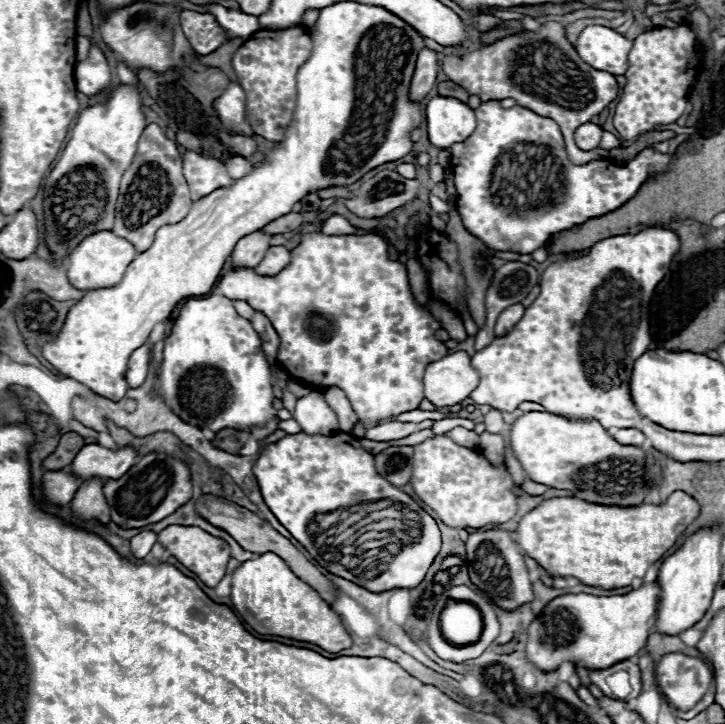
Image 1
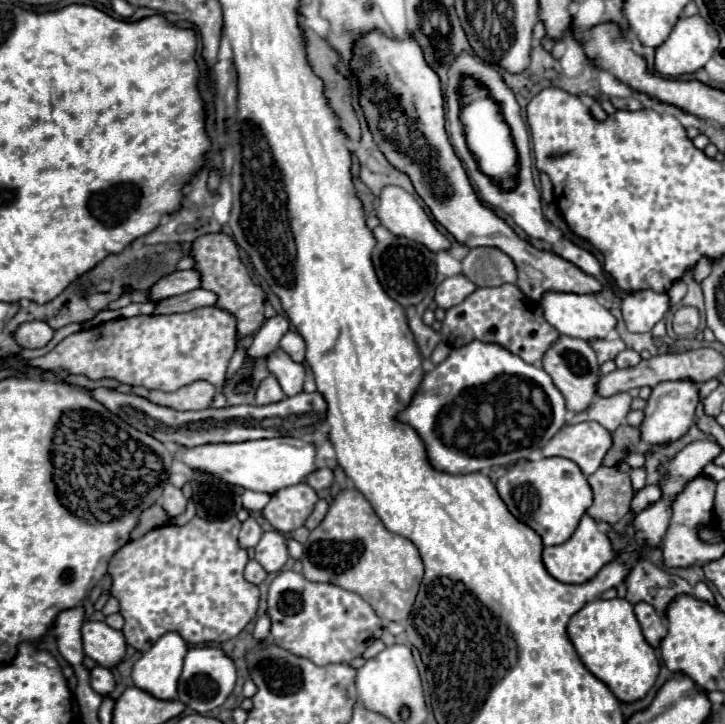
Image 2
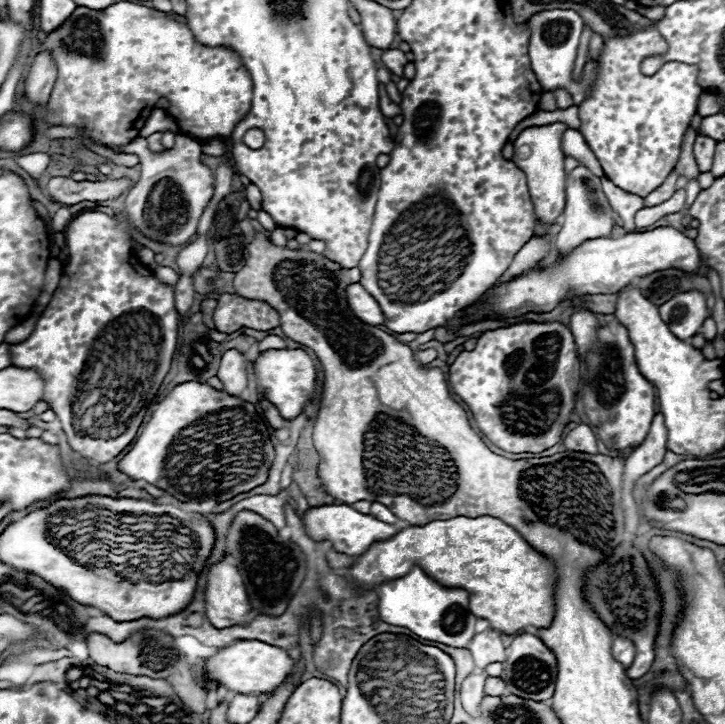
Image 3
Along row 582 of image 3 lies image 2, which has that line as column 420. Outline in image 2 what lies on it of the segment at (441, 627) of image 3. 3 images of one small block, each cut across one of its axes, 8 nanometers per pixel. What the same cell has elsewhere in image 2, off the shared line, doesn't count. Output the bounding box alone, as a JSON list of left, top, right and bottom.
[396,340,566,474]

